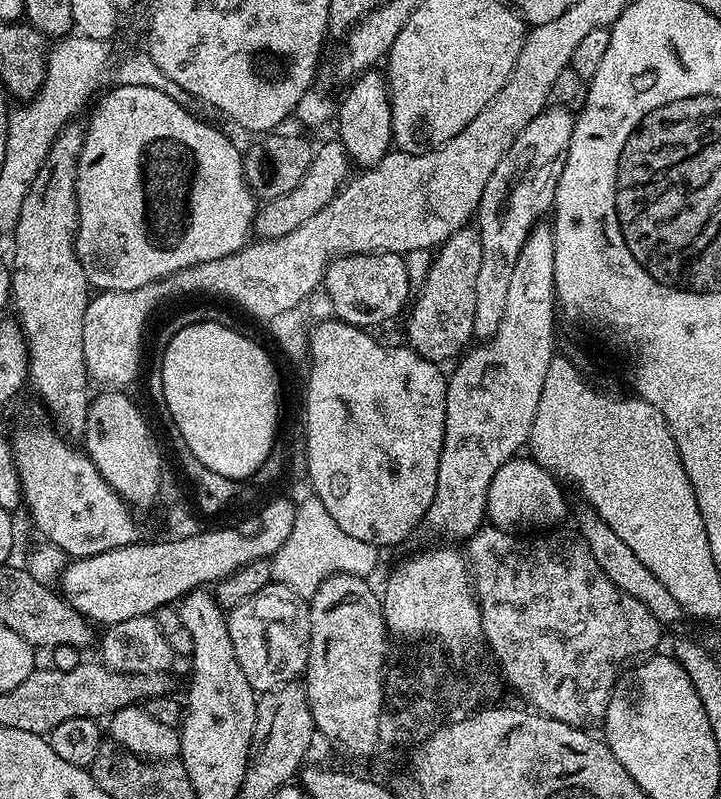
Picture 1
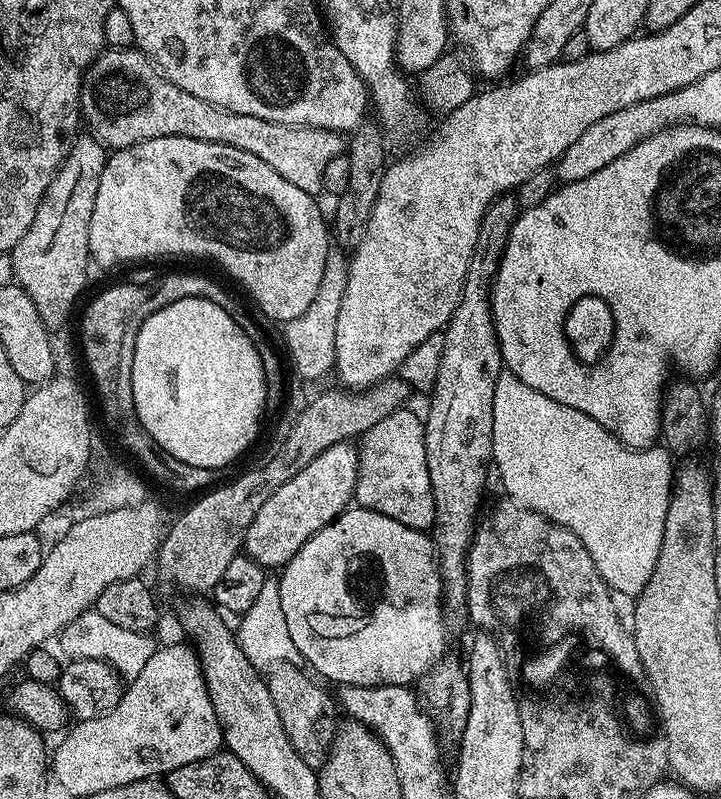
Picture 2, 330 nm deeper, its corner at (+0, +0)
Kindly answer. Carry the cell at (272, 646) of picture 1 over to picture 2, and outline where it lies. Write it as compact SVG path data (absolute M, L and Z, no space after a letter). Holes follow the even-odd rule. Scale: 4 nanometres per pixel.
M284 662L267 673L270 698L274 698L274 710L278 710L278 718L282 718L282 730L286 730L286 738L290 738L294 750L298 750L298 758L319 769L326 755L326 744L320 741L320 719L328 708L328 696L311 680L313 677L303 667L291 666L291 663Z

